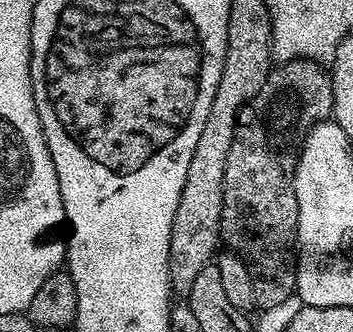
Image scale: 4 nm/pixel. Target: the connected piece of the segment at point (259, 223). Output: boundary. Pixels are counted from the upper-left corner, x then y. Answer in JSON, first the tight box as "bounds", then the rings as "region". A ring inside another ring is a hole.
{"bounds":[221,58,333,310],"region":[[[296,58],[290,62],[274,65],[270,69],[267,80],[255,96],[239,112],[237,117],[237,131],[235,140],[231,140],[231,152],[227,152],[227,172],[223,176],[223,212],[221,213],[221,242],[232,253],[239,255],[247,264],[247,272],[251,272],[251,284],[255,287],[255,300],[261,310],[275,308],[275,304],[283,304],[297,289],[297,225],[299,224],[299,200],[295,200],[295,188],[293,187],[293,169],[297,166],[297,155],[301,149],[301,143],[309,127],[316,122],[324,122],[333,112],[333,80],[330,71],[322,63],[313,62],[310,58]]]}

